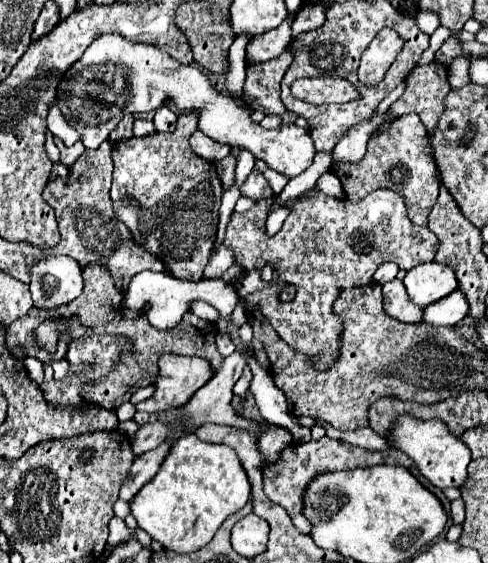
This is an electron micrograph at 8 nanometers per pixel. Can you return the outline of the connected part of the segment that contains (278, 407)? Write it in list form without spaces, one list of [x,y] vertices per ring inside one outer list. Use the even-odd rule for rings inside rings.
[[[248,357],[248,367],[252,369],[252,383],[250,393],[256,399],[256,405],[260,409],[260,415],[278,427],[286,427],[293,435],[295,442],[307,443],[311,440],[311,429],[298,423],[298,419],[288,413],[286,395],[276,389],[272,375],[258,365],[254,357]]]

